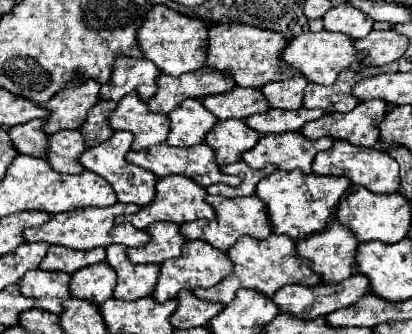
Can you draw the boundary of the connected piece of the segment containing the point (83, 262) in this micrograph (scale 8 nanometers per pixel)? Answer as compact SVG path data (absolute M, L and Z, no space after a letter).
M50 246L48 254L44 256L44 260L40 264L40 268L42 270L60 270L60 272L74 274L80 268L86 268L90 264L104 262L104 260L106 260L104 248L92 248L90 252L74 252L70 248Z

